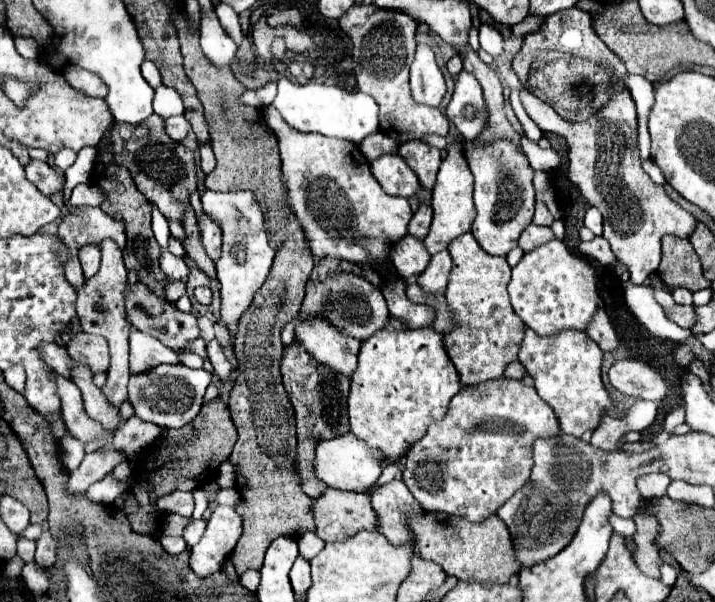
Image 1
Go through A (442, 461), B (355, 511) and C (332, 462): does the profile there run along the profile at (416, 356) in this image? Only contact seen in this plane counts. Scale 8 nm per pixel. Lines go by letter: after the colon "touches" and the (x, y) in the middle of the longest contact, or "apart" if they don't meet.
A: touches (433, 423)
B: apart
C: touches (369, 446)

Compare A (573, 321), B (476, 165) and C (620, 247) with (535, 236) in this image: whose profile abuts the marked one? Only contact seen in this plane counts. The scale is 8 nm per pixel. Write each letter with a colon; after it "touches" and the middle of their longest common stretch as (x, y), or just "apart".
A: touches (540, 246)
B: touches (522, 232)
C: apart

